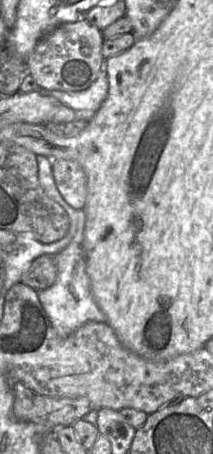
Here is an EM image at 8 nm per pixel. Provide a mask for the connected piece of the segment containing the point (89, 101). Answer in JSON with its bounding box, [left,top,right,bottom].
[39,60,108,115]

